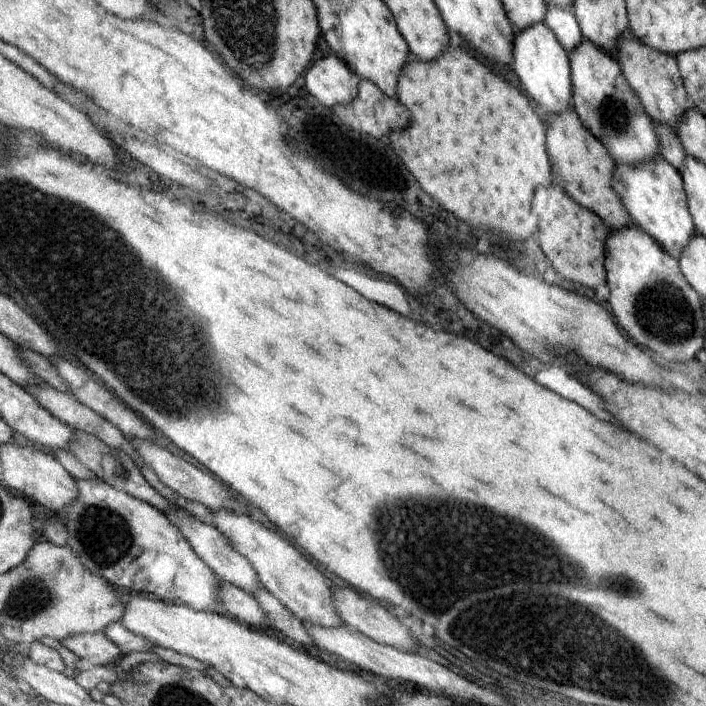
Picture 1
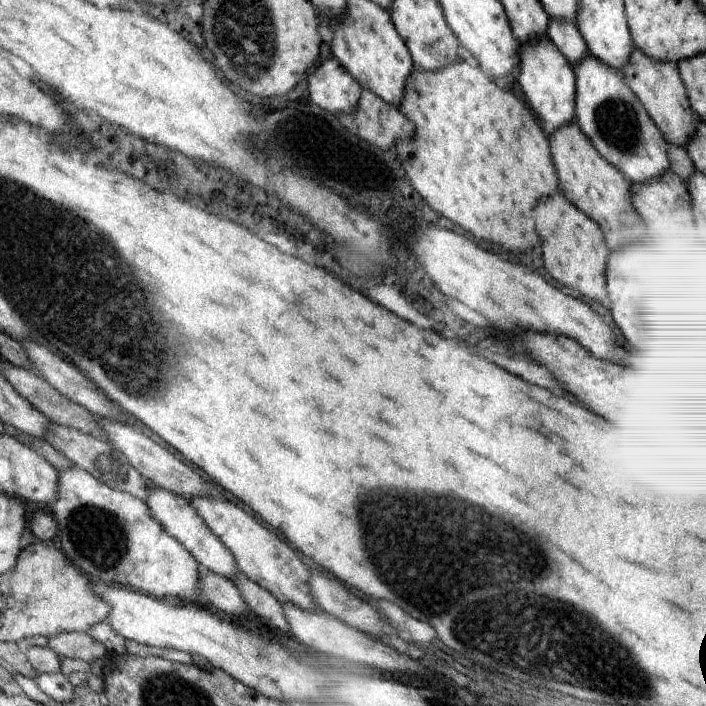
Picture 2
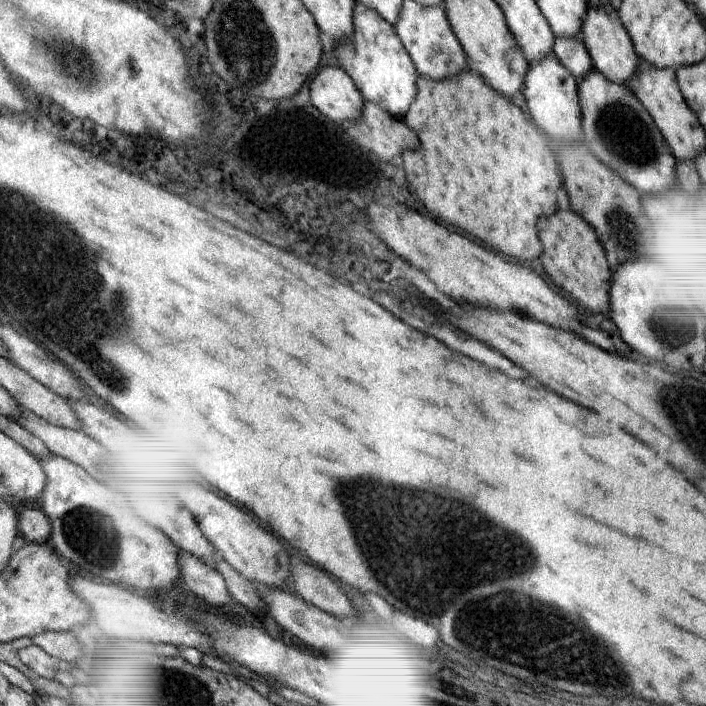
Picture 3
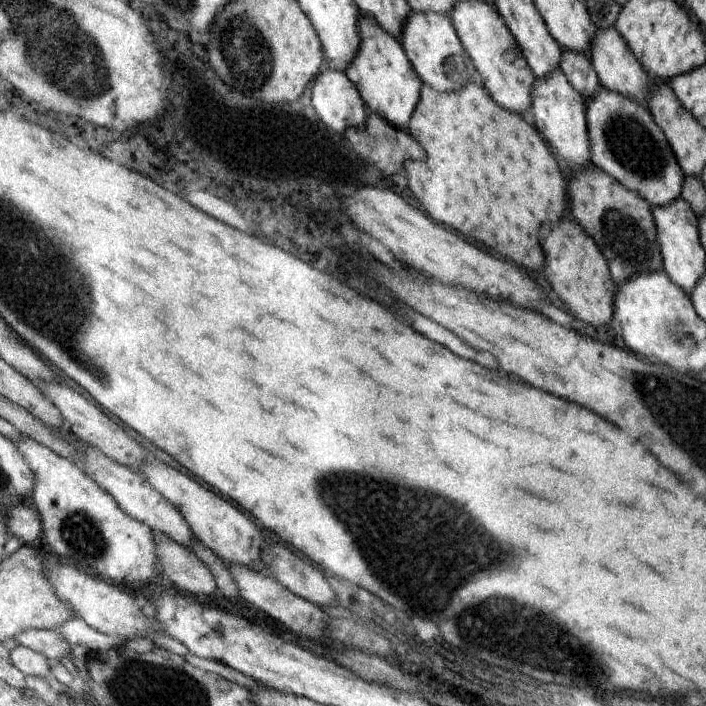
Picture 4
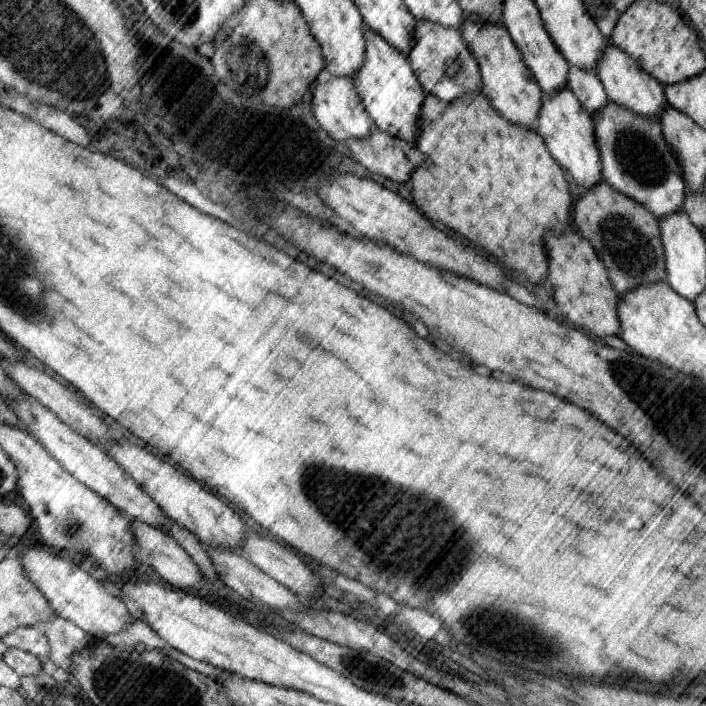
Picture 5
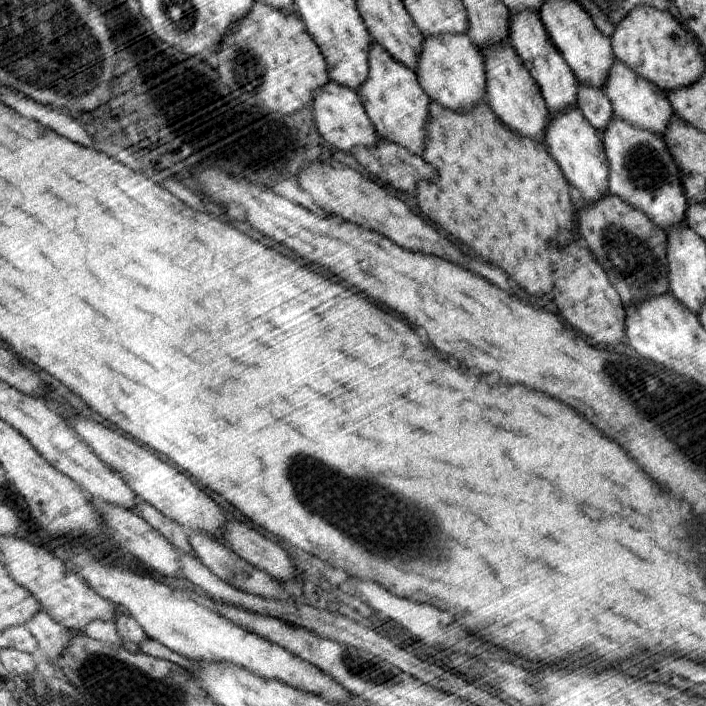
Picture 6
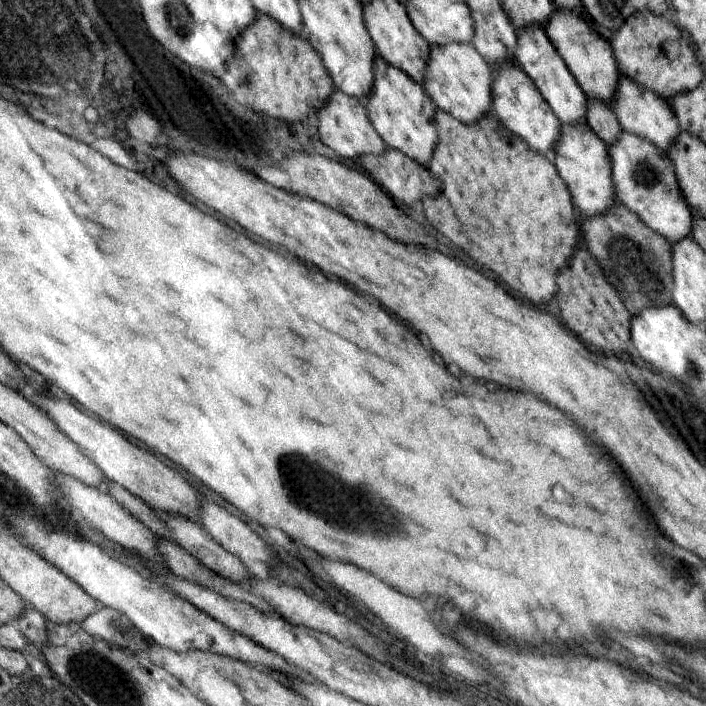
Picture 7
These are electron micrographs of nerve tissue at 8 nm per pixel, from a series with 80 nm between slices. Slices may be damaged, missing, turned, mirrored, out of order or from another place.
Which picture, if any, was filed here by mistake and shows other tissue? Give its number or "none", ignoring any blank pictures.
none

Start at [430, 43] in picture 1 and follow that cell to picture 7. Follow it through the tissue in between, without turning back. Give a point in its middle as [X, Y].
[460, 80]

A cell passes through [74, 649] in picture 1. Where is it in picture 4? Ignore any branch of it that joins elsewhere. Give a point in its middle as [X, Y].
[51, 643]

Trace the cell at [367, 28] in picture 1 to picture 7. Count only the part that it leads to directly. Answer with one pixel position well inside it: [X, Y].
[404, 113]

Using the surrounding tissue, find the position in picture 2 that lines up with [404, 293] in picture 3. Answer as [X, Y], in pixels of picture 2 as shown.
[404, 293]

